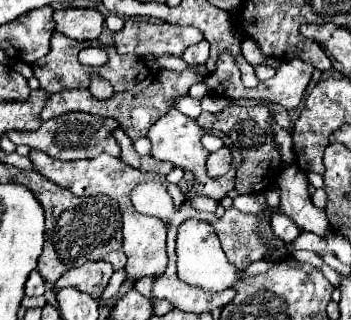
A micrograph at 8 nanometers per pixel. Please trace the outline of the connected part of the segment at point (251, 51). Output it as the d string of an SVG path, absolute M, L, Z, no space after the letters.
M246 38L242 41L241 52L247 62L253 66L264 64L277 69L281 64L280 61L273 57L264 56L260 51L260 48L251 38Z

